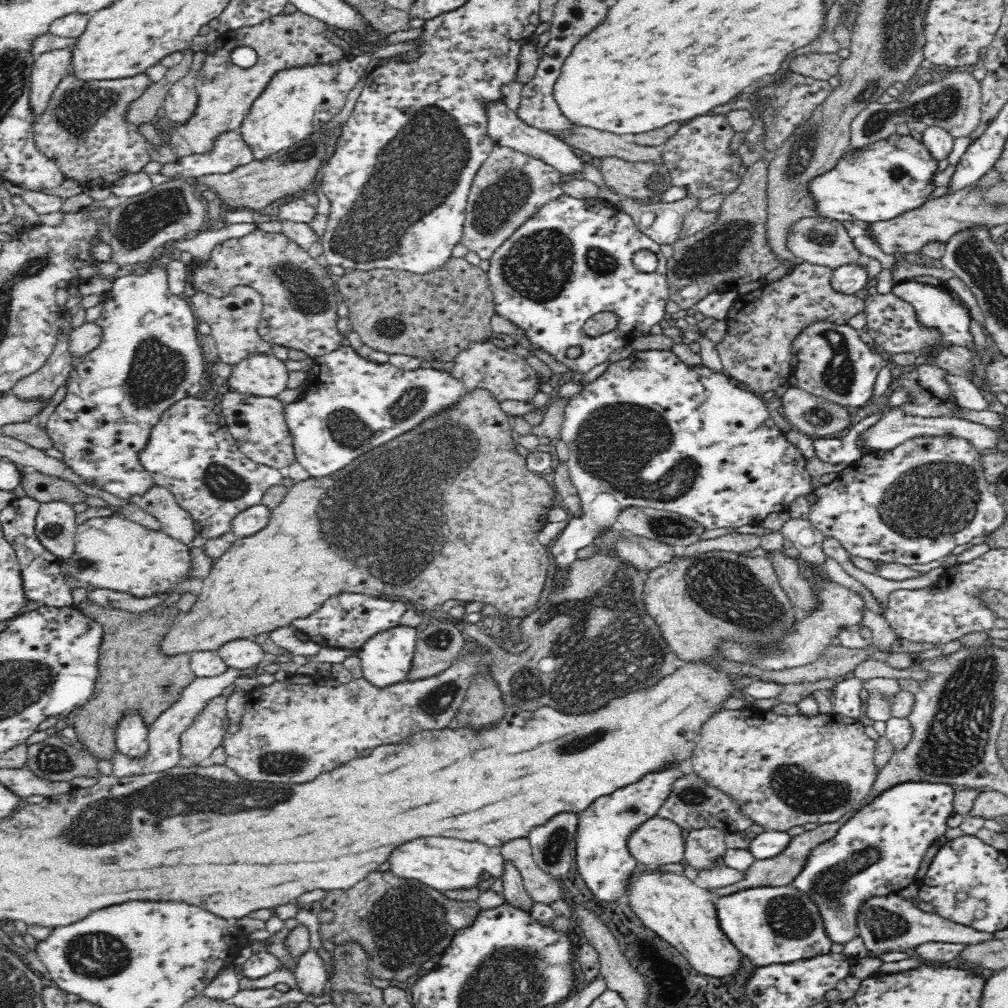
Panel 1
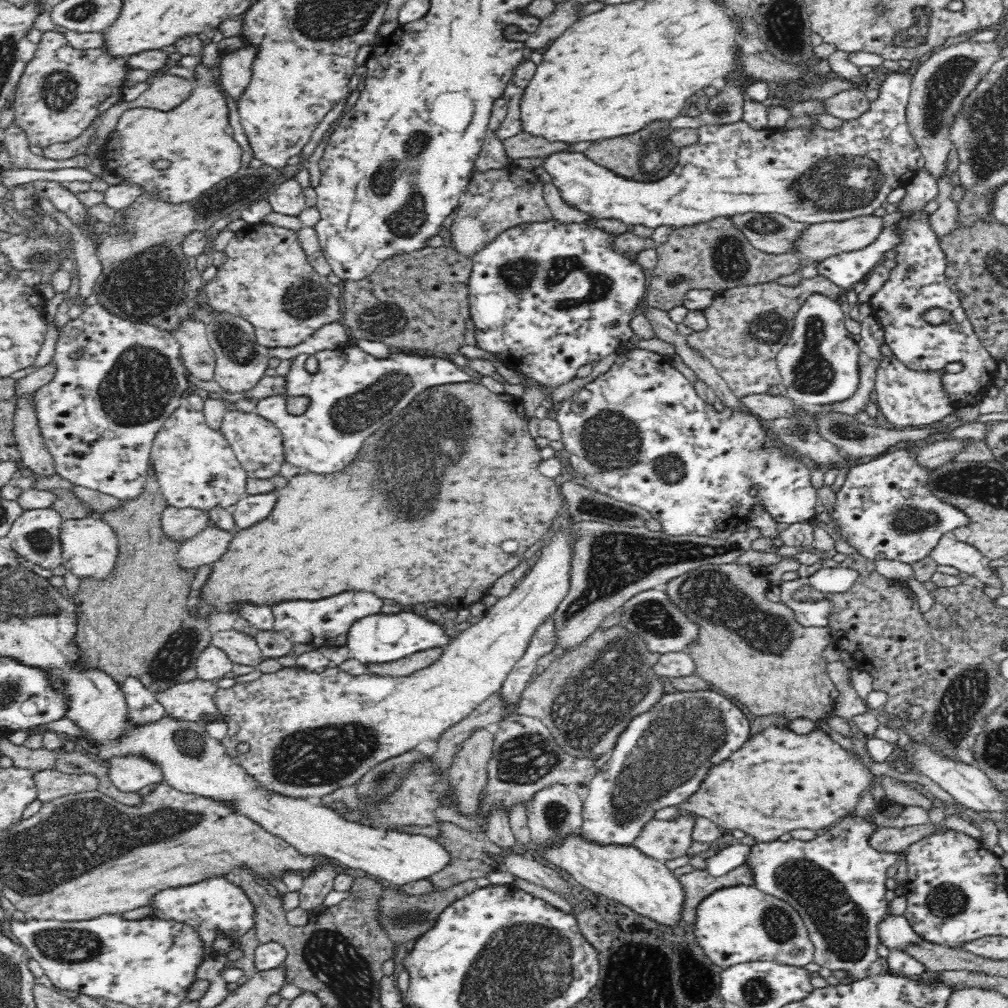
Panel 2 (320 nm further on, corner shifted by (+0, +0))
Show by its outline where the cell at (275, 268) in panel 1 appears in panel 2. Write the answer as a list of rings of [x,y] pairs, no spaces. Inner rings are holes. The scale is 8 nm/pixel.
[[[268,223],[248,225],[236,231],[234,238],[225,247],[226,262],[218,267],[218,272],[206,293],[210,308],[247,320],[255,330],[257,342],[266,348],[296,347],[308,341],[316,330],[334,321],[341,321],[338,299],[332,296],[330,282],[326,276],[318,274],[308,262],[306,253],[298,242],[296,231]]]

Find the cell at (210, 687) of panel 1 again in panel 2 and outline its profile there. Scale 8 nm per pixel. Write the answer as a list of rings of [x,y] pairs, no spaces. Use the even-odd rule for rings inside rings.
[[[140,753],[111,756],[103,763],[108,767],[110,780],[124,792],[138,792],[148,784],[164,781],[162,767]]]

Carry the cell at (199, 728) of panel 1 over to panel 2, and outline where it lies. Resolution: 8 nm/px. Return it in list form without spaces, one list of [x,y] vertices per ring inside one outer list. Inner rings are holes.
[[[196,678],[192,682],[182,682],[155,694],[170,718],[198,722],[205,726],[208,718],[219,718],[220,709],[214,701],[218,689],[218,683]]]

